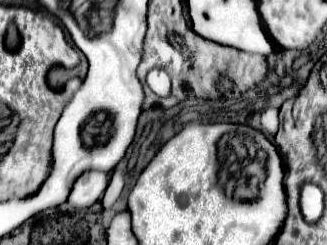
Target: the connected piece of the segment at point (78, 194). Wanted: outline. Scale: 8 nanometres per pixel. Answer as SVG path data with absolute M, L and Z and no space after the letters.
M84 172L76 182L68 196L68 204L74 208L90 208L98 202L108 186L108 174L104 172Z

